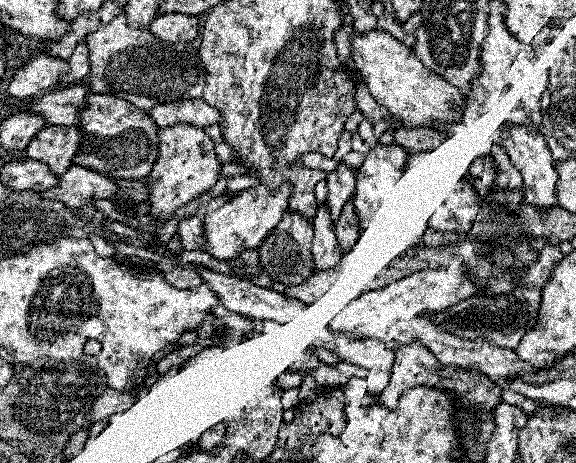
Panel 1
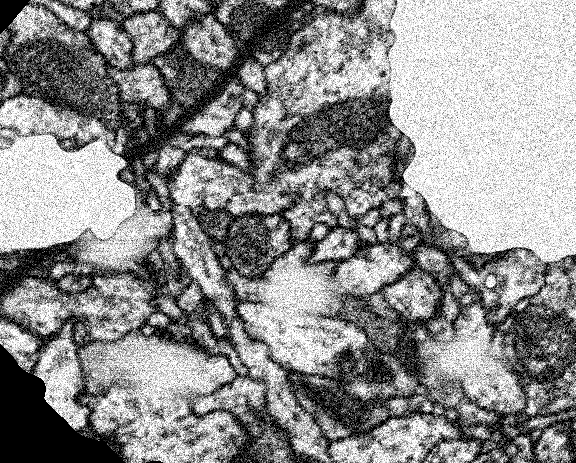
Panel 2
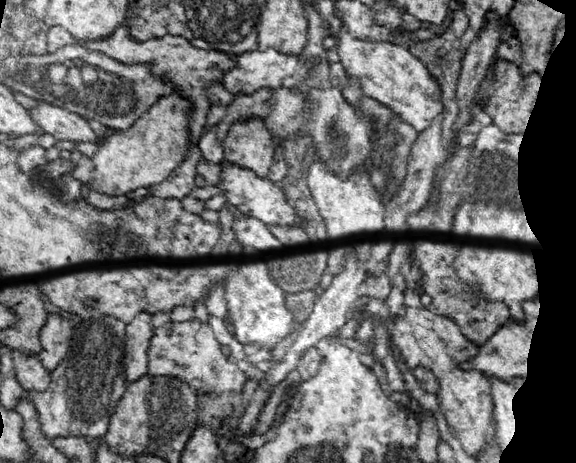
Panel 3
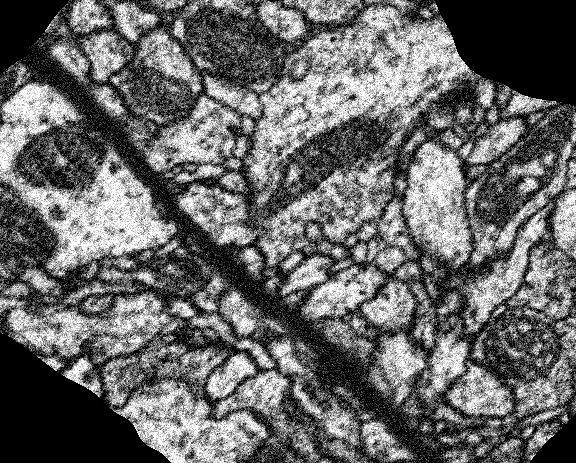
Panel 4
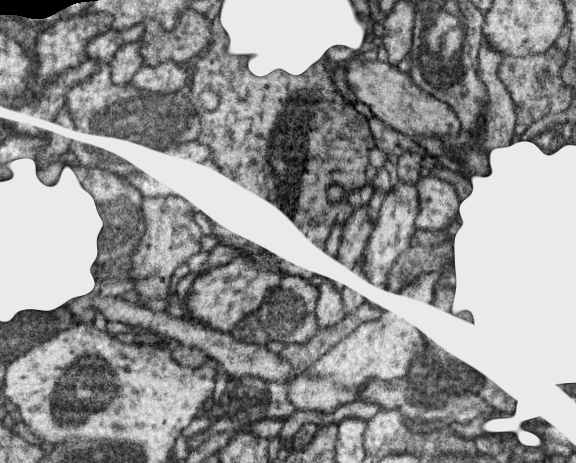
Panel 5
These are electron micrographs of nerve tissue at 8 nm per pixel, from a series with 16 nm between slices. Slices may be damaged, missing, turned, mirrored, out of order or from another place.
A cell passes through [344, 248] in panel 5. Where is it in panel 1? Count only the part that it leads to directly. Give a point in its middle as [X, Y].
[341, 186]

